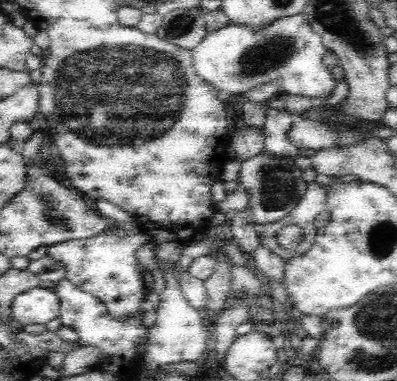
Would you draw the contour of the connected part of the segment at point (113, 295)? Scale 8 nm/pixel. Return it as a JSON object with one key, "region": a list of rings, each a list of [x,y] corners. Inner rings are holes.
{"region":[[[113,229],[103,236],[52,245],[48,255],[60,259],[66,265],[66,278],[74,286],[102,300],[112,315],[125,317],[134,314],[146,296],[140,276],[140,263],[135,257],[136,251],[144,244],[154,244],[145,231],[136,236],[127,236],[122,231]]]}

